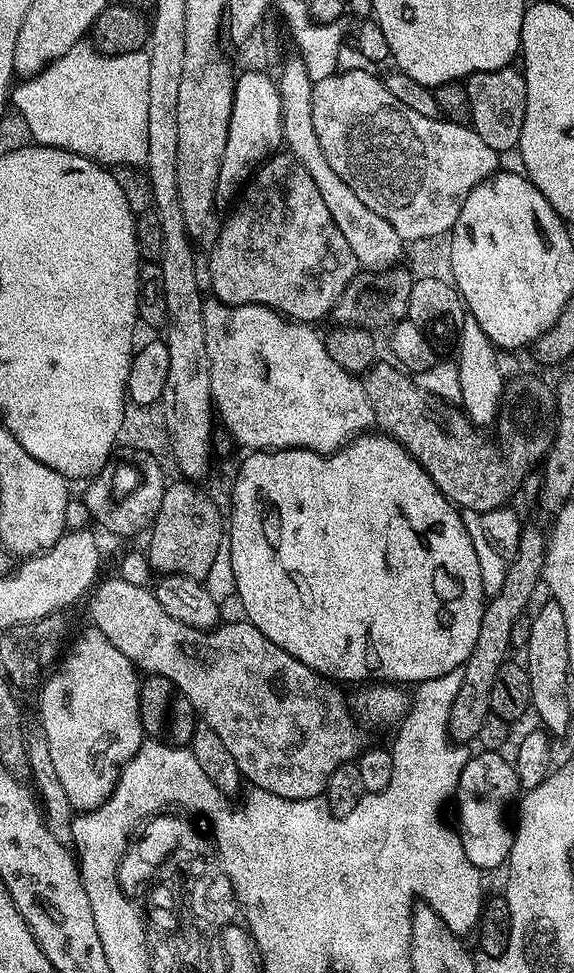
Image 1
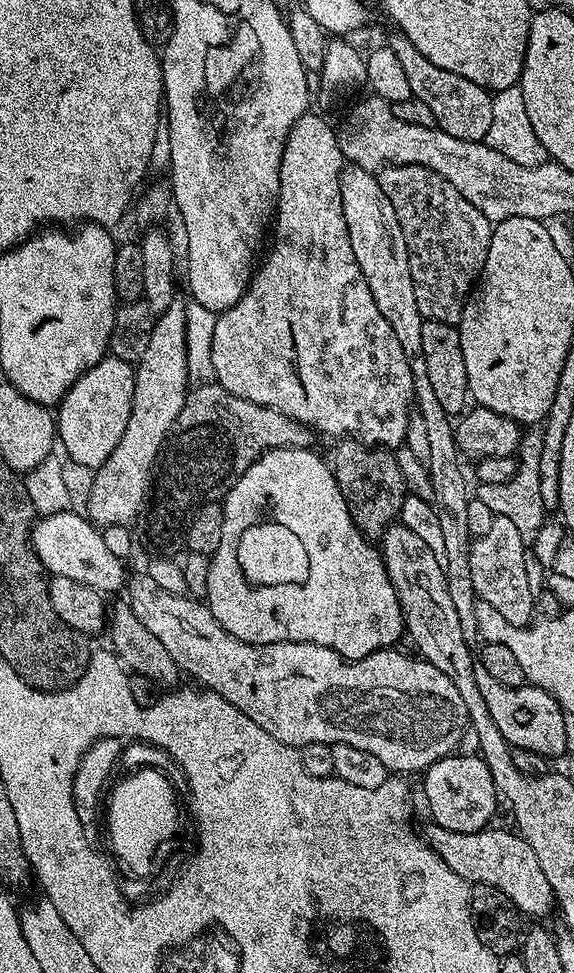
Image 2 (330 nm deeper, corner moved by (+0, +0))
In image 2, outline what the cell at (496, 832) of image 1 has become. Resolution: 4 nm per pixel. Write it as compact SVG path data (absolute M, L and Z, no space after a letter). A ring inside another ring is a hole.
M476 754L443 756L422 773L424 800L432 811L431 823L455 832L481 832L493 823L498 793L487 764Z

